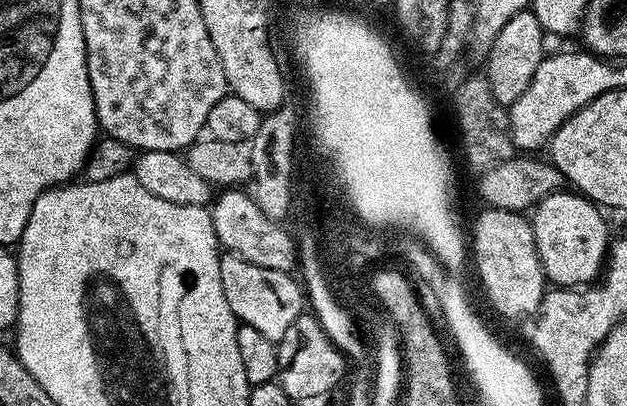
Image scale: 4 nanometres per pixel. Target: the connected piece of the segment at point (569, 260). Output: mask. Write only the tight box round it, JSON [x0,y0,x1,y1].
[531,191,609,287]

